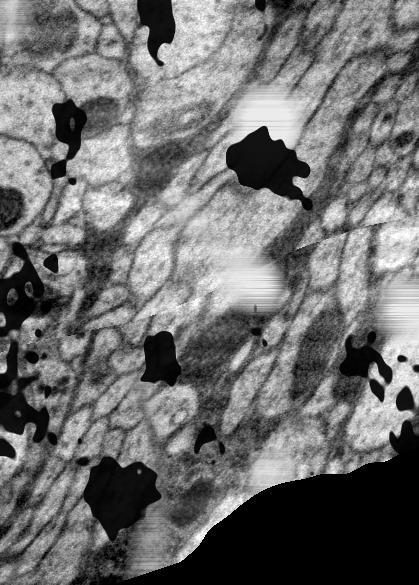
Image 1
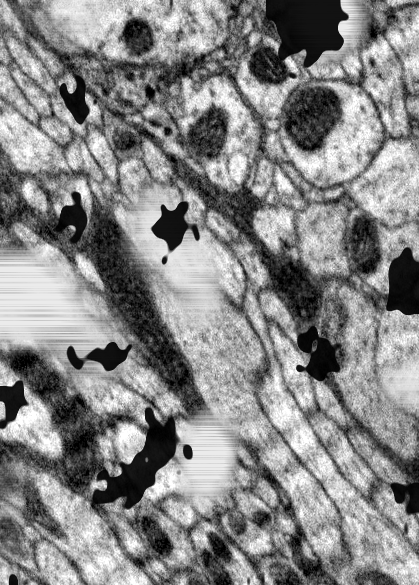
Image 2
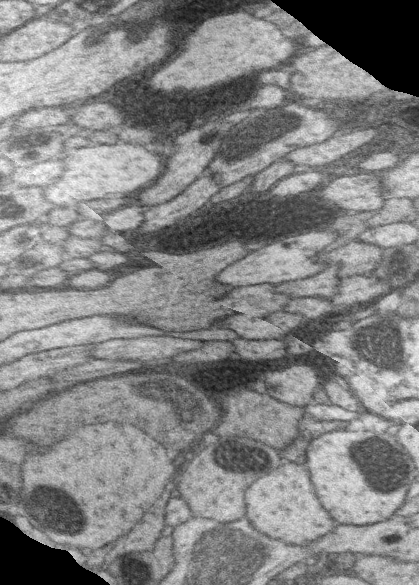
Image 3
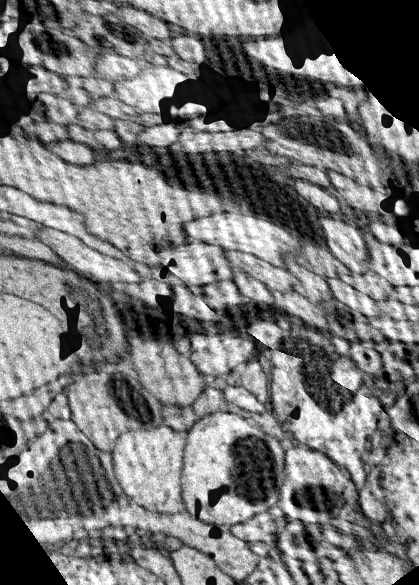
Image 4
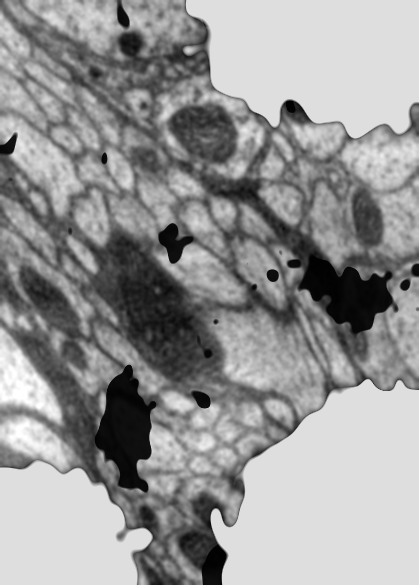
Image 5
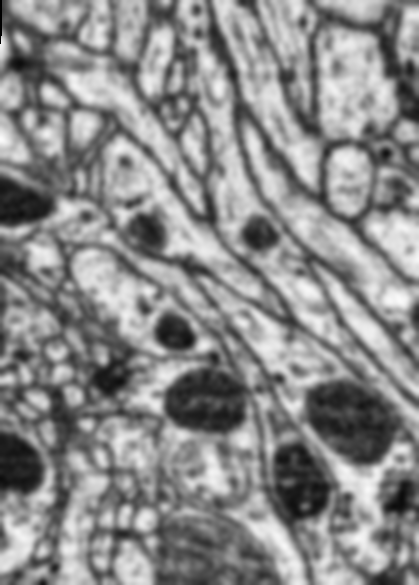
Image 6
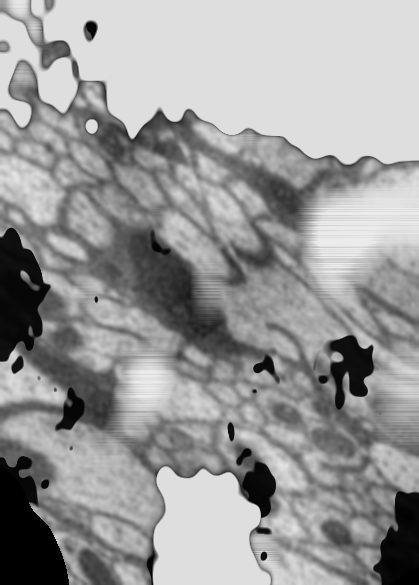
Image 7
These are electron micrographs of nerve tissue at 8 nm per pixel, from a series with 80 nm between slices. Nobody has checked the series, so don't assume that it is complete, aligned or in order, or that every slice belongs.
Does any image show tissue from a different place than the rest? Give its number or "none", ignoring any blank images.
6

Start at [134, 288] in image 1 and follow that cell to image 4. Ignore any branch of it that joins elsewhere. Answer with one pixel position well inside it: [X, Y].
[203, 266]

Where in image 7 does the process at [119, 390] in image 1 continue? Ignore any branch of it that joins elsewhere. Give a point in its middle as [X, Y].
[84, 156]

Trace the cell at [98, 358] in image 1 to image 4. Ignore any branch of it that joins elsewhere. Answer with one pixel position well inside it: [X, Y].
[309, 313]

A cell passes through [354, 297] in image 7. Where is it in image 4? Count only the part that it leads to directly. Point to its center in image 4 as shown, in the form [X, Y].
[99, 268]

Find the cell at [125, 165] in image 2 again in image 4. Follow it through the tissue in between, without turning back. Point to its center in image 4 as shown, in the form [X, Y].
[315, 288]

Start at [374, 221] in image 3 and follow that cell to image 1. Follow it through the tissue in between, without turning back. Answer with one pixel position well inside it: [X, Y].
[128, 414]

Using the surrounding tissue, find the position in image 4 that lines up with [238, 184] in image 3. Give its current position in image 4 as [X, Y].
[265, 154]

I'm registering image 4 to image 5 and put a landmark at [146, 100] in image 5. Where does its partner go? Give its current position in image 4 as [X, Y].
[373, 364]

